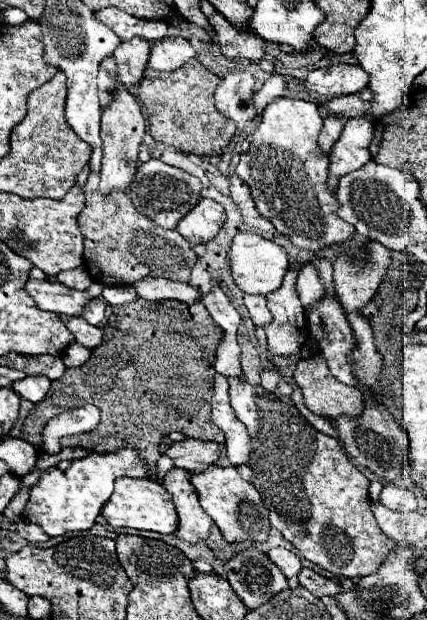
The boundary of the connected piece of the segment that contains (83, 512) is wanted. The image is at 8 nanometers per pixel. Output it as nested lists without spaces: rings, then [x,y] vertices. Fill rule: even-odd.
[[[123,447],[119,453],[91,453],[89,457],[73,461],[67,471],[49,467],[33,485],[23,517],[39,523],[51,537],[61,537],[69,531],[87,531],[95,525],[97,515],[111,497],[115,479],[129,473],[131,477],[147,477],[147,465],[133,447]]]

